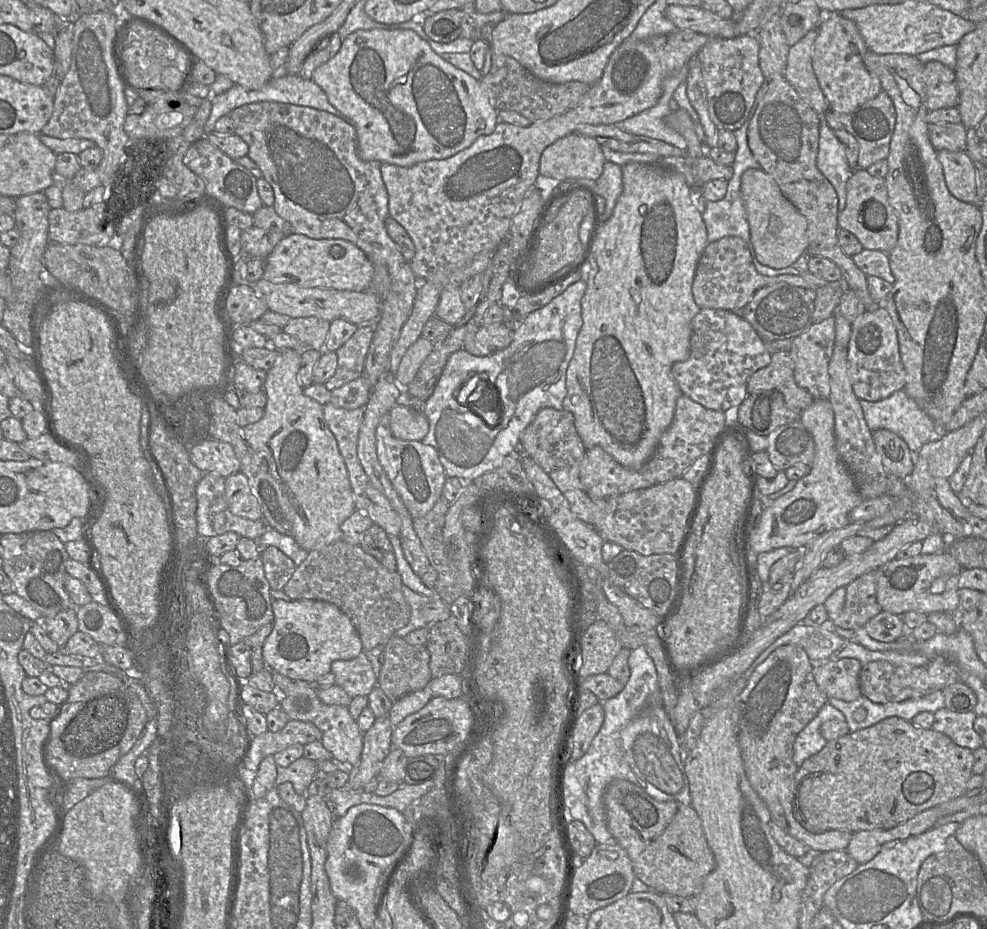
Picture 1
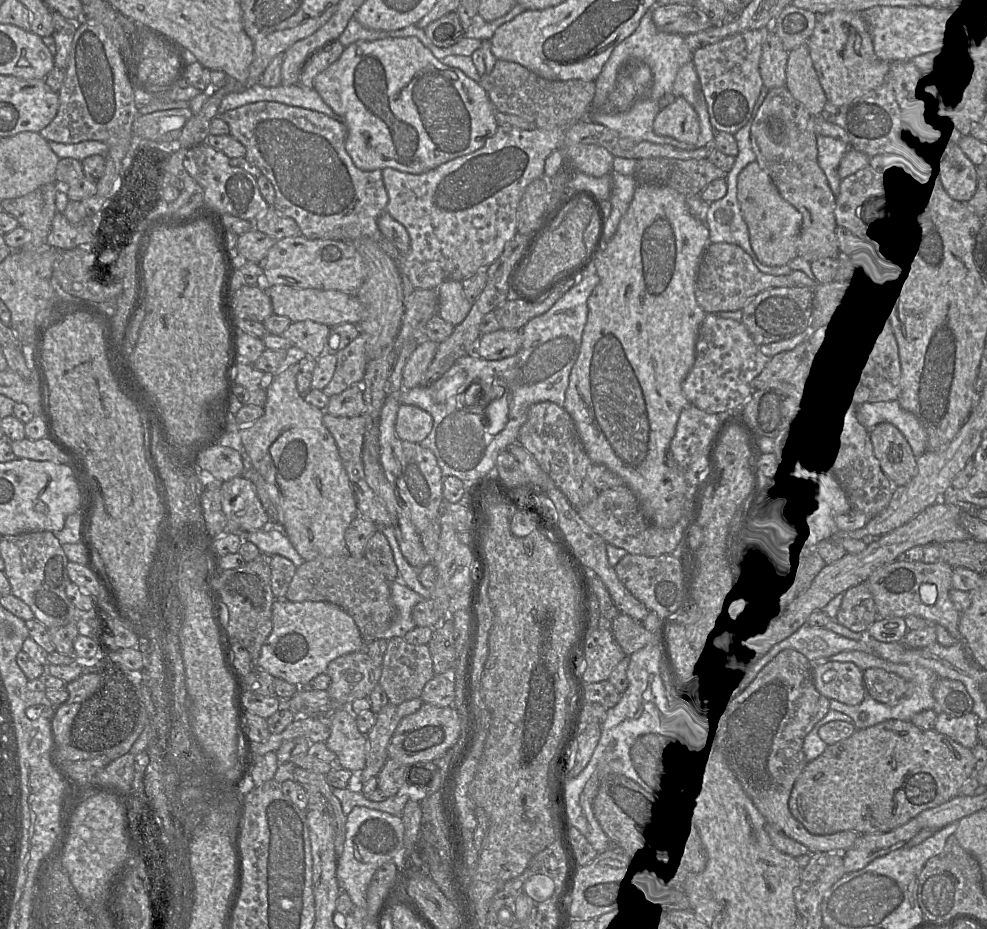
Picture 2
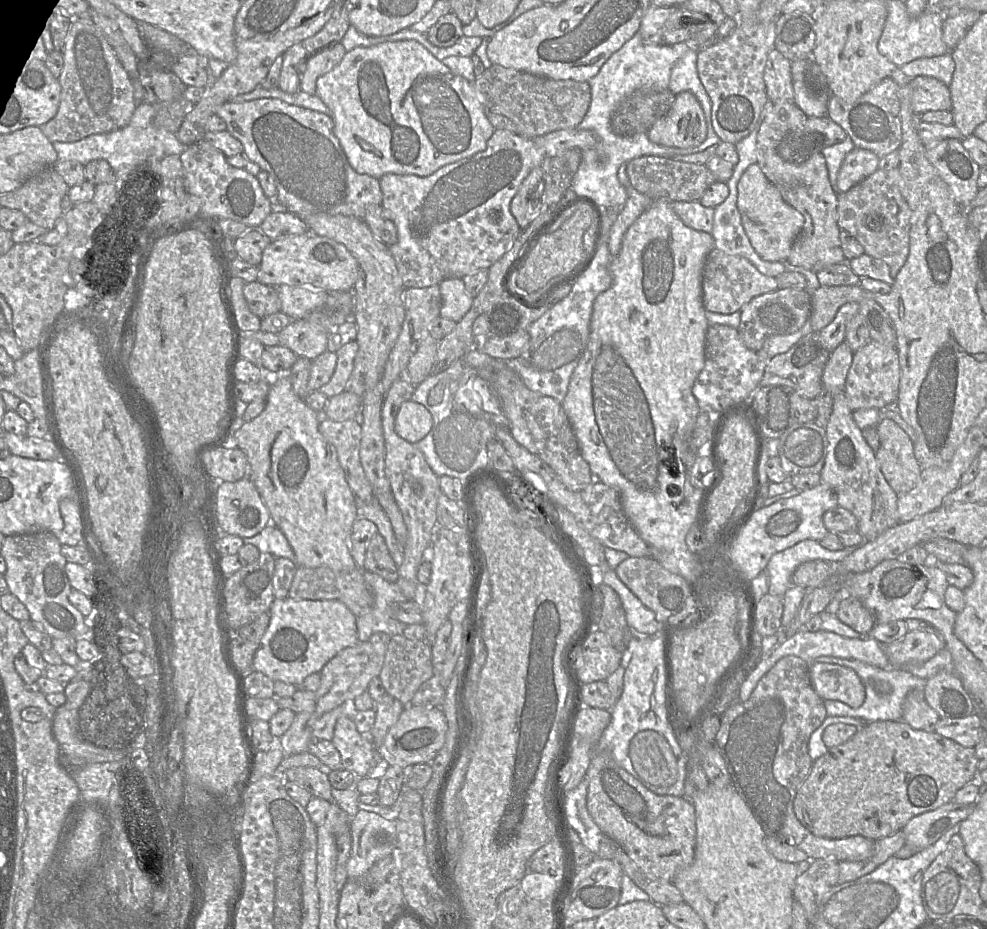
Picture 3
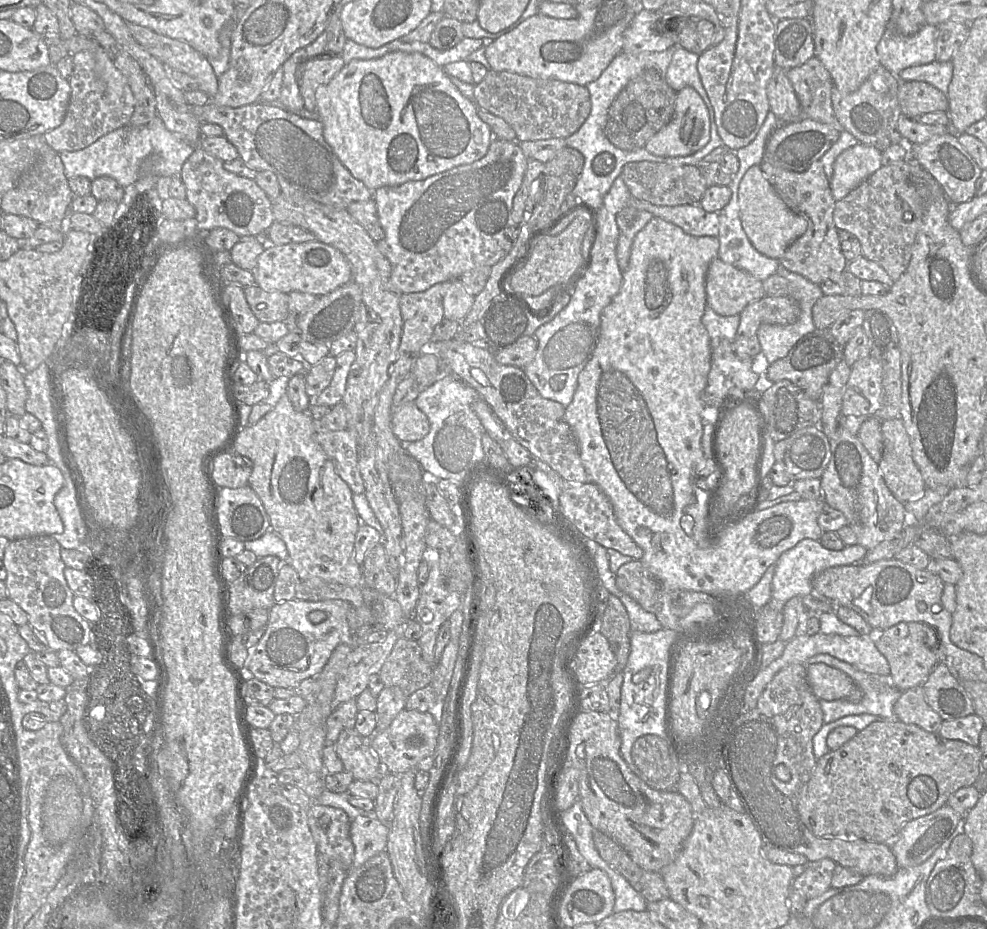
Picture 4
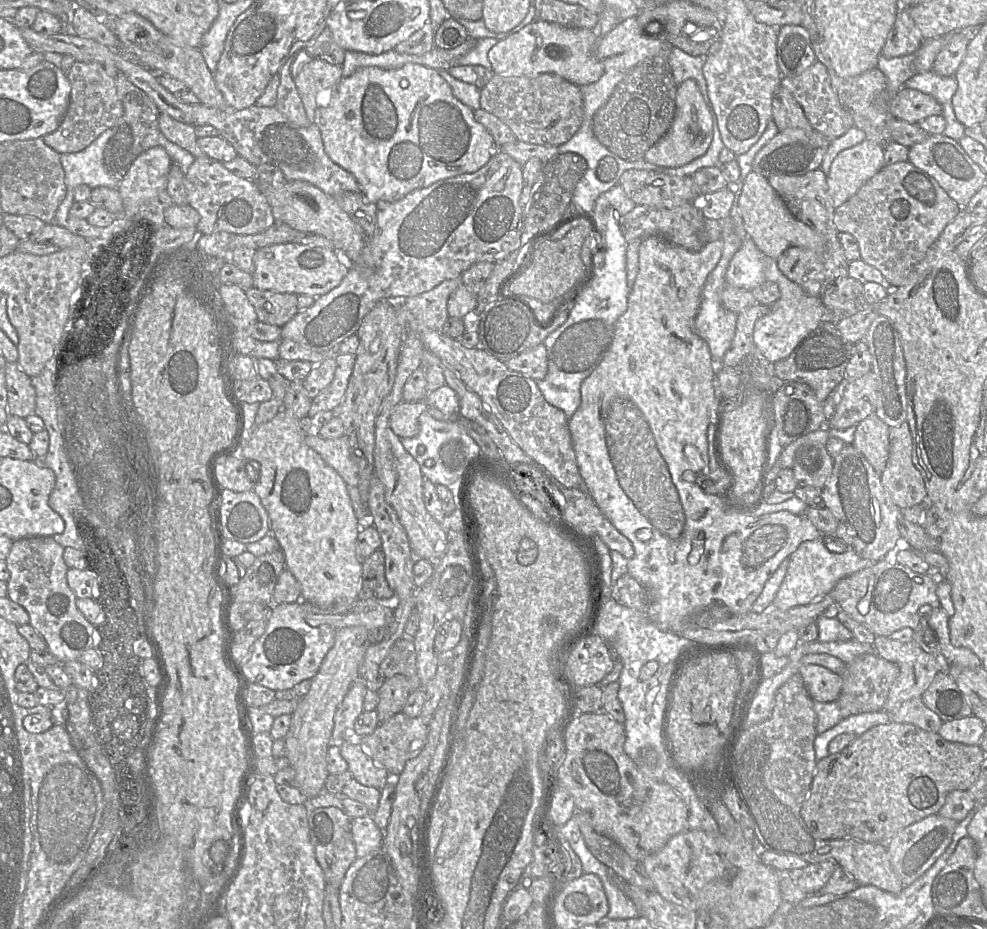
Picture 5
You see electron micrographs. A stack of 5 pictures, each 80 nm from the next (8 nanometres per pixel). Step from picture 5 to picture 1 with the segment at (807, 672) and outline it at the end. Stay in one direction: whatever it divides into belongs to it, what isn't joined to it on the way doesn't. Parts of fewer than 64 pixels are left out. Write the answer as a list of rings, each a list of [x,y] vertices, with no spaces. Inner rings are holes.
[[[854,658],[829,660],[814,667],[814,680],[828,698],[852,702],[862,695],[859,685],[861,667],[861,662]]]

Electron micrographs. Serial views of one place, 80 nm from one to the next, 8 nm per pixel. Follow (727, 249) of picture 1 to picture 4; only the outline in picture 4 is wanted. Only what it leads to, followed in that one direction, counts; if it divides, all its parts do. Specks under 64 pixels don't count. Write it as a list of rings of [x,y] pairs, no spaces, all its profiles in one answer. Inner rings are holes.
[[[716,257],[706,273],[707,306],[721,316],[740,315],[750,303],[766,296],[763,281]]]

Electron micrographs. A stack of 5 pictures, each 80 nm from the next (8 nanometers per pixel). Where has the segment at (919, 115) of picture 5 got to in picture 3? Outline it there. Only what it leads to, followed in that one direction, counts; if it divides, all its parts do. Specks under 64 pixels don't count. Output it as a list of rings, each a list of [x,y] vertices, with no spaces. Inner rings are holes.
[[[918,76],[909,80],[911,107],[916,115],[927,111],[951,111],[950,88],[936,78]]]

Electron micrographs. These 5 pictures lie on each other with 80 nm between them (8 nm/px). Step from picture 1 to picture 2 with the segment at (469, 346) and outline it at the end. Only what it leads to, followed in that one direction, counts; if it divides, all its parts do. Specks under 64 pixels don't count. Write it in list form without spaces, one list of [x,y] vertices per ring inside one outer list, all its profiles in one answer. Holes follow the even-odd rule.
[[[499,329],[481,335],[474,343],[473,354],[486,360],[500,360],[515,355],[522,342],[521,330]]]

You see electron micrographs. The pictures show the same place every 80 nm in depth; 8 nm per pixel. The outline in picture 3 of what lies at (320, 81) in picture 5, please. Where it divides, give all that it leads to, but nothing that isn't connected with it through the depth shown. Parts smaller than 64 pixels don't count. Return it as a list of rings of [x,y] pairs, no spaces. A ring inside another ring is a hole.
[[[338,42],[309,57],[302,68],[299,91],[316,94],[317,79],[339,64],[346,52]]]

